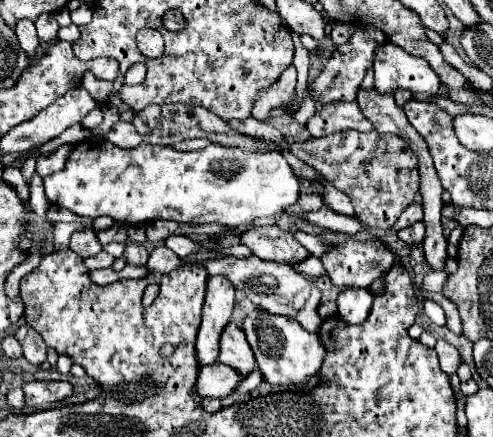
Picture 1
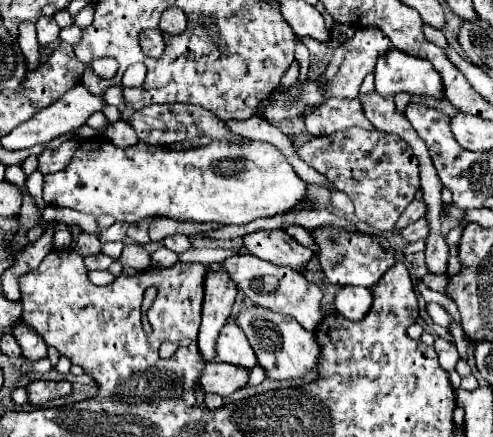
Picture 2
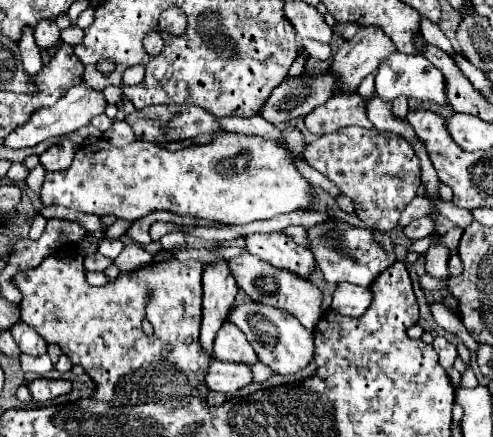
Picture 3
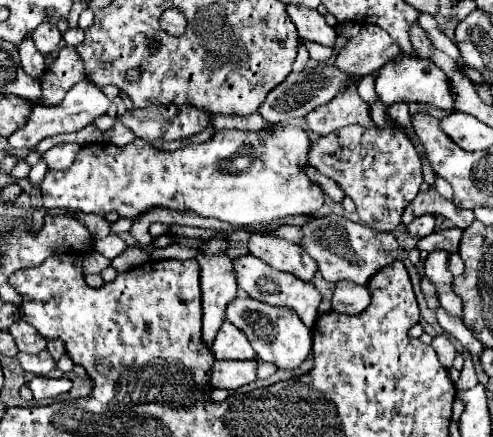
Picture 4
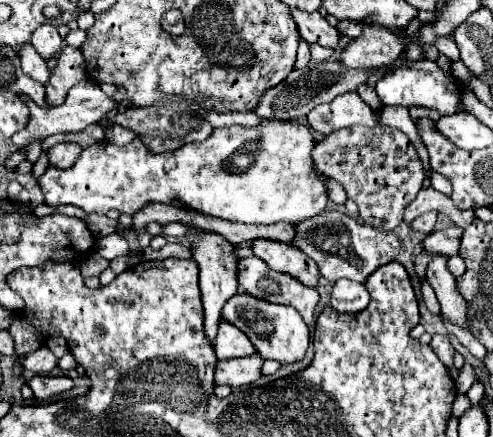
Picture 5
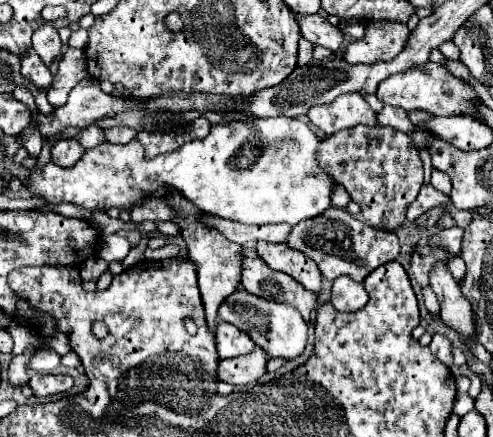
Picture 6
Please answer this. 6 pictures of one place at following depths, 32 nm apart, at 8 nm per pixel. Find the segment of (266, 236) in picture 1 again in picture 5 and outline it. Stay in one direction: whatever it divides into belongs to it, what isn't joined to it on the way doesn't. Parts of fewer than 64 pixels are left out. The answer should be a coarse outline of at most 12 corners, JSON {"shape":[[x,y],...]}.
{"shape":[[256,238],[252,252],[272,270],[316,288],[316,262],[294,244]]}

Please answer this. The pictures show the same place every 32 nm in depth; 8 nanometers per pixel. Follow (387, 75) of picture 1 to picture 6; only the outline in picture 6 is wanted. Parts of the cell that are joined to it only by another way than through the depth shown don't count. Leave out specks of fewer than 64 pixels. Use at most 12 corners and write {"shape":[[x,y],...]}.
{"shape":[[438,62],[388,76],[376,96],[434,116],[476,112],[474,88]]}

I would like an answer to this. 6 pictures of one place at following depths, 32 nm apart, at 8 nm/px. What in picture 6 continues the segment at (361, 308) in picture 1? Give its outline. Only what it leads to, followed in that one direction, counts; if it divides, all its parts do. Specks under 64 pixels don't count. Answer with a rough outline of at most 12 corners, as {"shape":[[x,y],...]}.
{"shape":[[348,276],[332,286],[338,312],[358,312],[368,302],[364,284]]}

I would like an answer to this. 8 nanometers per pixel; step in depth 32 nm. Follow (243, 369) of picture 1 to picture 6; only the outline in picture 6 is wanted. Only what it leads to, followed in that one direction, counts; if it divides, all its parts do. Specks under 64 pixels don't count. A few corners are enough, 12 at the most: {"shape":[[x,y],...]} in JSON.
{"shape":[[228,322],[216,330],[220,358],[250,354],[256,346]]}

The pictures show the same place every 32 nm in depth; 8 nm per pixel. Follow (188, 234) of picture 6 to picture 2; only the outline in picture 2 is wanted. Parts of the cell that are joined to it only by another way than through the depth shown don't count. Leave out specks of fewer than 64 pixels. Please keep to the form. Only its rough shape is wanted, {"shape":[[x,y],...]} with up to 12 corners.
{"shape":[[208,272],[198,334],[204,362],[216,358],[216,338],[232,316],[236,286]]}

